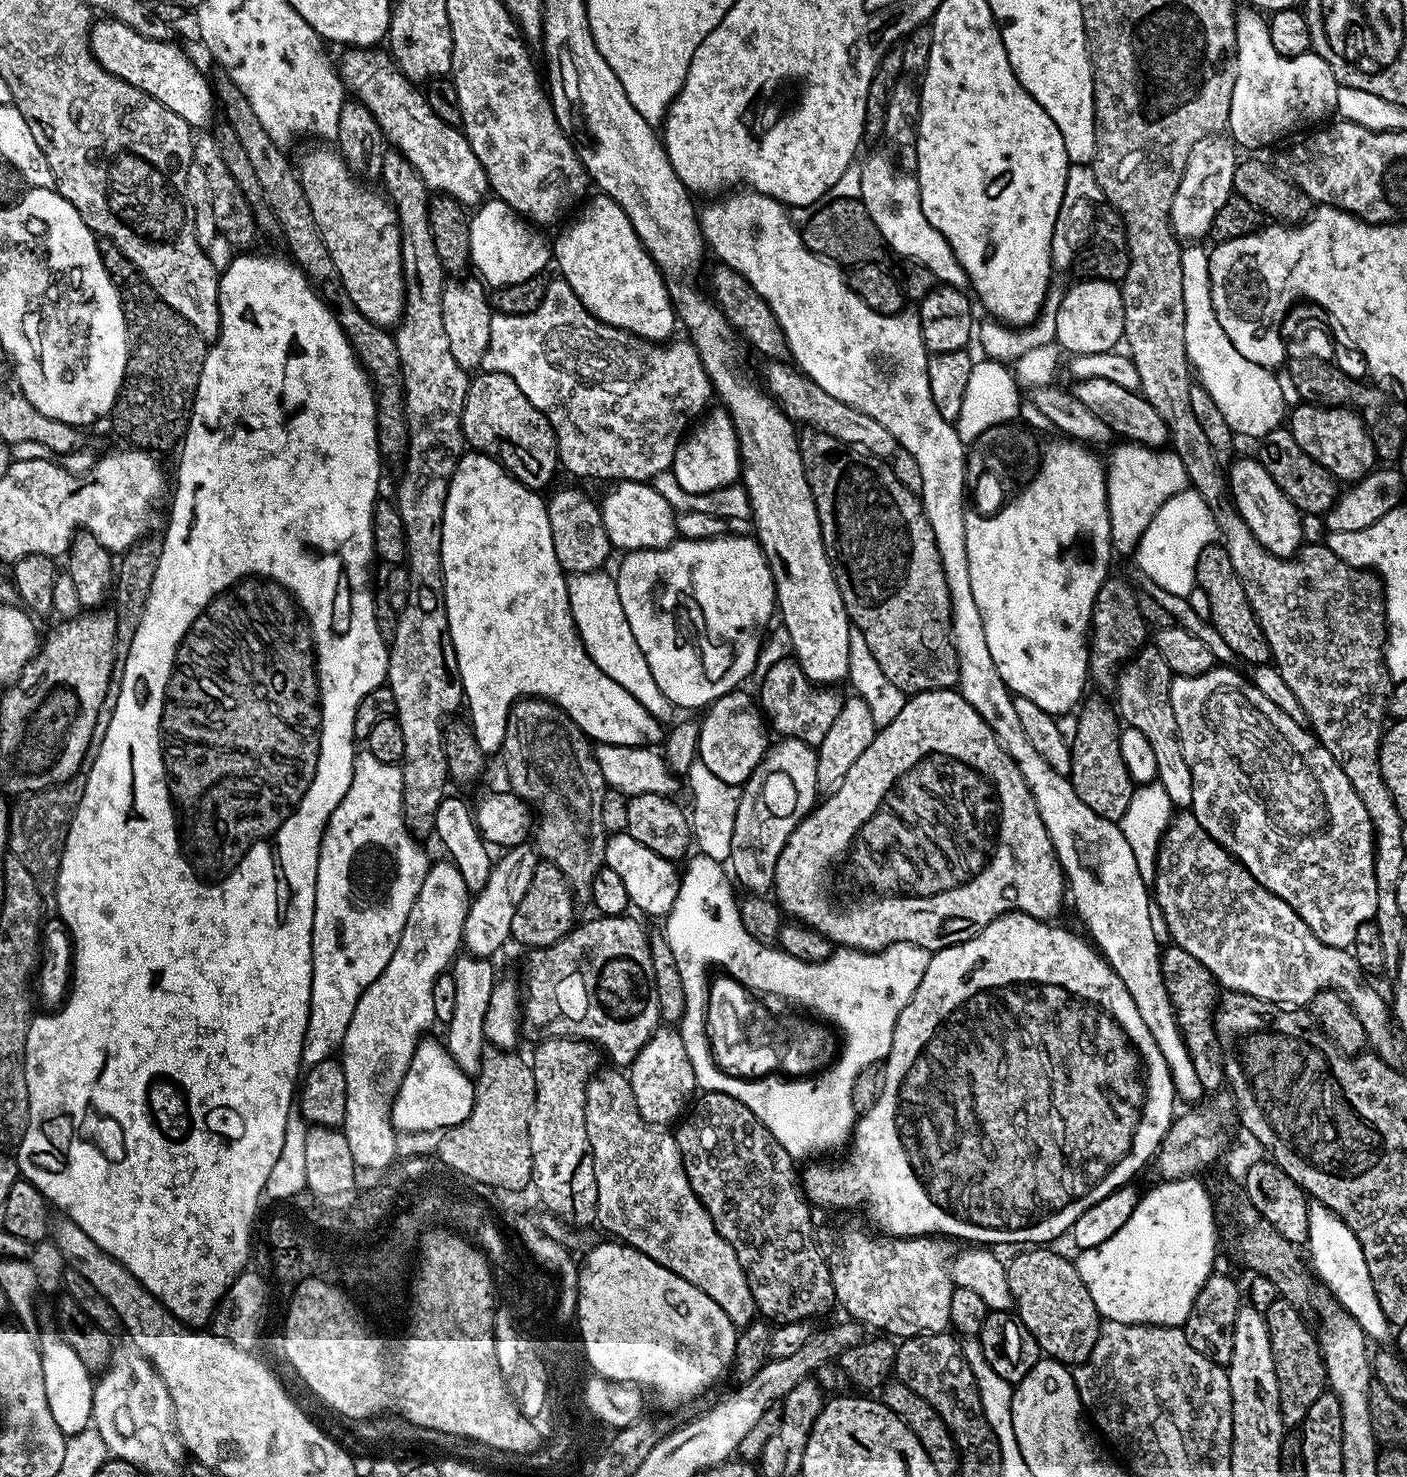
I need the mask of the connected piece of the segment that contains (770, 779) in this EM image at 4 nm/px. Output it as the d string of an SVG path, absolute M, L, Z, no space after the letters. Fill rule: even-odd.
M780 738L775 742L777 744L773 743L767 749L760 765L743 783L737 818L734 819L727 863L735 883L740 883L748 894L768 894L773 891L782 846L786 846L798 822L804 820L818 800L816 748L801 740Z

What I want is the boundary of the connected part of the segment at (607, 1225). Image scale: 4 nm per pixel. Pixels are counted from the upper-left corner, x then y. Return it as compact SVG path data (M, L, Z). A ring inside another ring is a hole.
M601 1071L593 1075L586 1090L586 1134L588 1150L594 1158L594 1178L598 1190L596 1224L612 1235L609 1237L627 1244L629 1248L637 1248L642 1254L654 1258L654 1262L666 1266L666 1270L698 1286L702 1294L710 1294L710 1298L714 1298L714 1302L726 1310L726 1318L730 1318L737 1329L745 1329L757 1319L758 1313L737 1255L729 1242L718 1234L710 1214L691 1189L675 1135L643 1120L635 1105L629 1077L623 1071L612 1071L616 1072Z

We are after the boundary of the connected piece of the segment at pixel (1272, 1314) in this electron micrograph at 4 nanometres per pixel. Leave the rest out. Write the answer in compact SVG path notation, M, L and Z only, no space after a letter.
M1277 1299L1264 1312L1266 1330L1270 1334L1270 1350L1274 1354L1274 1374L1278 1374L1278 1398L1280 1399L1280 1413L1285 1429L1296 1430L1303 1425L1306 1414L1314 1402L1326 1391L1328 1375L1324 1369L1324 1356L1320 1353L1320 1342L1317 1333L1308 1329L1309 1321L1298 1311L1294 1310L1290 1302Z

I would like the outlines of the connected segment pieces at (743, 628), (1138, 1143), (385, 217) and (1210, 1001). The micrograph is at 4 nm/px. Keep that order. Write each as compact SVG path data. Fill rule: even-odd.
M725 534L708 540L677 538L664 548L641 548L638 552L628 552L625 560L620 564L620 569L614 572L618 598L622 602L622 610L626 610L626 622L630 622L630 630L634 630L634 642L638 642L638 650L642 650L646 658L646 666L650 666L650 674L654 674L654 682L658 682L658 690L662 690L662 694L666 694L666 698L670 698L670 702L676 705L677 709L707 709L727 692L739 689L744 684L743 680L756 668L756 659L760 656L760 635L763 634L768 619L777 611L776 587L768 559L760 549L760 541L751 535L748 536Z
M1008 912L1008 913L1006 913L1006 914L1005 914L1005 915L1004 915L1004 916L999 916L999 917L998 917L998 918L997 918L997 920L995 920L995 921L994 921L994 922L990 922L990 923L989 923L989 924L987 924L987 926L985 926L985 927L984 927L984 928L983 928L983 929L982 929L982 931L981 931L981 932L980 932L980 933L979 933L979 934L978 934L978 935L977 935L977 936L972 936L972 937L970 937L970 938L969 938L969 940L967 940L967 941L966 941L966 942L962 942L962 943L961 943L961 944L955 944L955 945L954 945L954 946L950 946L950 947L949 947L949 948L940 948L940 949L938 949L938 951L937 951L937 952L933 952L933 953L932 953L932 957L931 957L931 958L930 958L930 962L929 962L929 963L928 963L928 965L927 965L927 966L926 966L926 974L922 974L922 982L918 982L918 990L914 990L914 994L913 994L913 995L912 995L912 997L911 997L911 998L910 998L910 1002L909 1002L909 1003L908 1003L908 1005L907 1005L907 1006L905 1006L905 1008L904 1008L904 1009L903 1009L903 1010L902 1010L902 1014L898 1014L898 1022L897 1022L897 1023L896 1023L896 1025L895 1025L895 1026L894 1026L894 1030L893 1030L893 1031L892 1031L892 1045L891 1045L891 1046L890 1046L890 1050L889 1050L889 1051L888 1051L888 1059L887 1059L887 1060L885 1060L885 1061L883 1061L883 1064L882 1064L882 1069L883 1069L883 1068L884 1068L884 1085L882 1085L882 1086L881 1086L881 1088L880 1088L880 1093L878 1093L878 1094L877 1094L877 1096L876 1096L876 1101L874 1101L874 1102L873 1102L873 1104L872 1104L872 1105L870 1105L870 1106L869 1106L869 1108L868 1108L868 1113L866 1113L866 1114L865 1114L865 1116L864 1116L864 1113L863 1113L863 1115L861 1115L861 1116L860 1116L860 1117L859 1117L859 1119L857 1119L857 1122L856 1122L856 1126L855 1126L855 1129L854 1129L854 1131L853 1131L853 1133L852 1133L852 1135L851 1135L851 1137L850 1137L850 1149L851 1149L851 1148L852 1148L852 1157L850 1157L850 1158L849 1158L849 1160L848 1160L848 1165L844 1165L844 1164L840 1164L840 1165L838 1165L838 1166L837 1166L837 1168L831 1168L831 1166L830 1166L830 1165L828 1165L828 1164L816 1164L816 1165L814 1165L814 1166L813 1166L813 1168L808 1168L808 1169L806 1169L806 1170L805 1170L805 1172L804 1172L804 1169L803 1169L803 1172L802 1172L802 1191L803 1191L803 1195L804 1195L804 1196L805 1196L805 1197L807 1197L807 1199L808 1199L808 1200L809 1200L809 1201L811 1201L811 1203L812 1203L812 1204L813 1204L813 1205L816 1205L816 1206L817 1206L817 1204L821 1204L821 1206L822 1206L822 1207L824 1207L824 1208L856 1208L856 1207L858 1207L858 1206L859 1206L859 1204L864 1204L864 1203L868 1203L868 1216L869 1216L869 1218L870 1218L870 1219L872 1219L872 1220L873 1220L873 1222L874 1222L874 1223L876 1223L876 1224L877 1224L877 1226L878 1226L878 1227L880 1227L880 1228L881 1228L881 1230L882 1230L882 1231L884 1231L884 1232L881 1232L881 1233L884 1233L884 1234L887 1234L887 1235L888 1235L888 1236L889 1236L889 1237L892 1237L892 1238L915 1238L915 1237L918 1237L918 1236L930 1236L930 1237L935 1237L935 1236L937 1236L937 1237L940 1237L940 1238L953 1238L953 1237L952 1237L952 1236L957 1236L957 1238L958 1238L958 1239L960 1239L960 1240L968 1240L968 1241L964 1241L964 1242L971 1242L971 1243L972 1243L972 1244L973 1244L973 1245L976 1245L976 1246L996 1246L996 1245L992 1245L992 1244L1020 1244L1020 1245L1016 1245L1016 1246L1044 1246L1044 1245L1047 1245L1047 1244L1048 1244L1048 1243L1049 1243L1049 1242L1052 1242L1052 1241L1048 1241L1048 1240L1056 1240L1056 1239L1058 1239L1058 1238L1059 1238L1059 1236L1060 1236L1060 1235L1062 1235L1062 1234L1063 1234L1063 1232L1064 1232L1064 1235L1065 1235L1065 1233L1067 1233L1067 1232L1068 1232L1068 1231L1069 1231L1069 1229L1071 1229L1071 1227L1072 1227L1072 1223L1073 1223L1073 1222L1074 1222L1074 1221L1076 1221L1076 1220L1077 1220L1077 1218L1078 1218L1078 1217L1080 1217L1080 1215L1082 1215L1082 1214L1083 1214L1083 1213L1084 1213L1084 1212L1085 1212L1085 1211L1086 1211L1086 1210L1090 1210L1090 1206L1094 1206L1094 1205L1095 1205L1095 1204L1097 1204L1097 1202L1099 1202L1099 1201L1100 1201L1100 1200L1101 1200L1101 1199L1102 1199L1102 1198L1106 1198L1106 1197L1107 1197L1107 1196L1109 1196L1109 1194L1111 1194L1111 1193L1112 1193L1112 1192L1115 1192L1115 1191L1116 1191L1116 1189L1118 1189L1118 1188L1122 1188L1122 1187L1125 1187L1125 1185L1127 1185L1127 1184L1128 1184L1128 1183L1129 1183L1129 1181L1131 1181L1131 1180L1128 1180L1128 1179L1130 1179L1130 1178L1131 1178L1131 1176L1132 1176L1132 1172L1140 1172L1140 1171L1142 1171L1142 1170L1143 1170L1143 1168L1144 1168L1144 1163L1146 1163L1146 1162L1147 1162L1147 1160L1148 1160L1148 1163L1149 1163L1149 1161L1151 1161L1151 1160L1152 1160L1152 1159L1153 1159L1153 1157L1155 1157L1155 1155L1156 1155L1156 1153L1157 1153L1157 1152L1159 1152L1159 1151L1160 1151L1160 1143L1161 1143L1161 1142L1163 1142L1163 1140L1164 1140L1164 1136L1165 1136L1165 1134L1166 1134L1166 1133L1168 1133L1168 1127L1170 1127L1170 1126L1171 1126L1171 1125L1172 1125L1172 1121L1173 1121L1173 1119L1174 1119L1174 1113L1175 1113L1175 1112L1176 1112L1176 1111L1177 1111L1177 1108L1176 1108L1176 1104L1177 1104L1177 1105L1178 1105L1178 1097L1177 1097L1177 1093L1176 1093L1176 1087L1175 1087L1175 1086L1174 1086L1174 1082L1173 1082L1173 1081L1172 1081L1172 1075L1171 1075L1171 1074L1170 1074L1170 1070L1169 1070L1169 1069L1168 1069L1168 1067L1167 1067L1167 1066L1166 1066L1166 1058L1162 1058L1162 1050L1158 1050L1158 1042L1154 1042L1154 1034L1150 1034L1150 1030L1146 1030L1146 1022L1142 1022L1142 1014L1138 1014L1138 1006L1137 1006L1137 1005L1136 1005L1136 1003L1135 1003L1135 1002L1134 1002L1134 998L1130 998L1130 990L1126 990L1126 986L1125 986L1125 985L1124 985L1124 983L1123 983L1123 982L1122 982L1122 978L1118 978L1118 974L1114 974L1114 970L1113 970L1113 969L1112 969L1112 967L1111 967L1111 966L1109 966L1109 965L1108 965L1108 964L1107 964L1107 963L1106 963L1106 961L1104 961L1104 957L1103 957L1103 956L1102 956L1102 955L1101 955L1101 954L1100 954L1100 952L1099 952L1099 951L1097 951L1097 949L1096 949L1096 948L1095 948L1095 947L1093 947L1093 945L1092 945L1092 944L1091 944L1091 943L1089 943L1089 941L1088 941L1088 940L1087 940L1087 939L1085 939L1085 937L1084 937L1084 936L1083 936L1083 935L1081 935L1081 936L1082 936L1082 937L1080 937L1080 936L1075 936L1075 934L1074 934L1074 933L1072 933L1072 932L1067 932L1067 930L1066 930L1066 929L1064 929L1064 928L1055 928L1055 926L1054 926L1054 925L1055 925L1055 923L1052 923L1052 922L1045 922L1045 921L1043 921L1043 920L1036 920L1036 919L1035 919L1035 918L1034 918L1034 917L1033 917L1033 916L1027 916L1027 914L1026 914L1026 913L1024 913L1024 912ZM848 1180L852 1180L852 1184L853 1184L853 1186L854 1186L854 1187L856 1187L856 1188L848 1188Z
M335 147L316 148L313 152L305 154L301 160L298 160L298 171L300 173L300 181L306 190L306 198L310 202L310 214L314 214L314 222L318 222L318 234L322 234L322 242L326 242L326 250L330 250L330 258L336 267L336 275L338 277L339 287L342 289L343 295L350 298L350 302L354 302L354 306L358 306L358 310L362 310L362 314L366 314L366 318L370 318L370 322L374 322L378 326L391 329L400 323L400 316L404 313L404 271L402 270L402 242L400 241L400 227L398 226L398 218L396 210L392 207L391 200L383 191L377 190L375 187L369 186L359 176L353 176L348 169L348 164L343 156Z
M1167 945L1160 955L1163 982L1170 994L1172 1009L1180 1026L1181 1039L1187 1048L1191 1065L1194 1066L1198 1082L1203 1091L1216 1090L1225 1085L1224 1050L1216 1034L1214 1011L1220 996L1213 976L1192 954L1181 947Z

